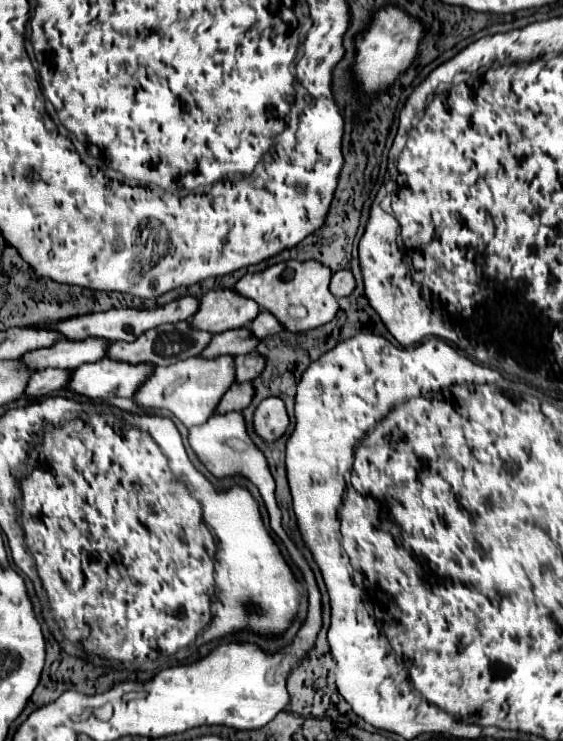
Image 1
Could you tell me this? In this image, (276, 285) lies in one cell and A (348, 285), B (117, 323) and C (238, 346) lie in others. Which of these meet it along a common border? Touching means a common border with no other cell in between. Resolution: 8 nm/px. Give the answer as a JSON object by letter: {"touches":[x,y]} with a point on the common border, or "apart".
{"A":{"touches":[330,289]},"B":"apart","C":"apart"}

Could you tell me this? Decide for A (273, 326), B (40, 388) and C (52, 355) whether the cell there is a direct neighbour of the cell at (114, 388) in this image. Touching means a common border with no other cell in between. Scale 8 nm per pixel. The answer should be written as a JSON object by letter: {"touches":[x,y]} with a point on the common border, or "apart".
{"A":"apart","B":{"touches":[69,378]},"C":{"touches":[89,362]}}

